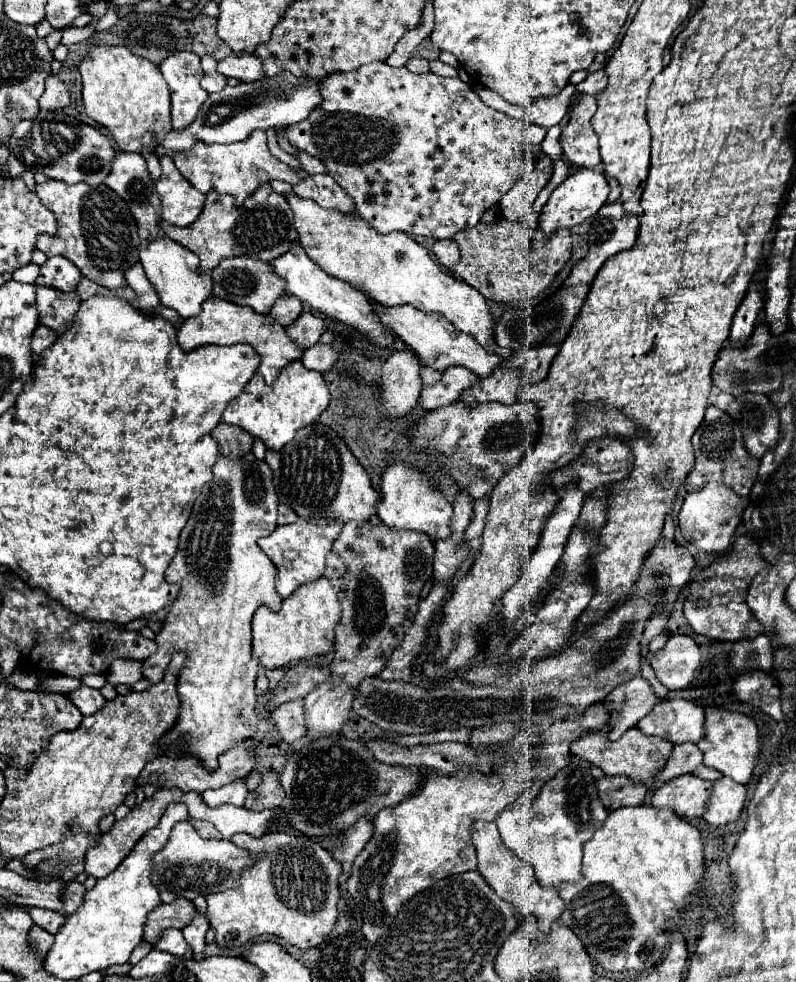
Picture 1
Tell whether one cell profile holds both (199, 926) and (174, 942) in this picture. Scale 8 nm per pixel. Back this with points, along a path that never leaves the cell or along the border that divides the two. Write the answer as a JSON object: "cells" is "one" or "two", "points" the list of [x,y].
{"cells":"two","points":[[182,931],[183,936],[187,941],[187,944],[191,947],[193,959]]}

